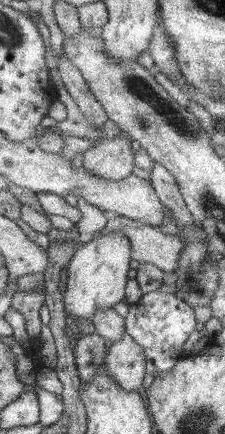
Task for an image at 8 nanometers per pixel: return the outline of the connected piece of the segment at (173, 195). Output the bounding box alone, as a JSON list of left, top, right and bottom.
[150,163,198,229]

